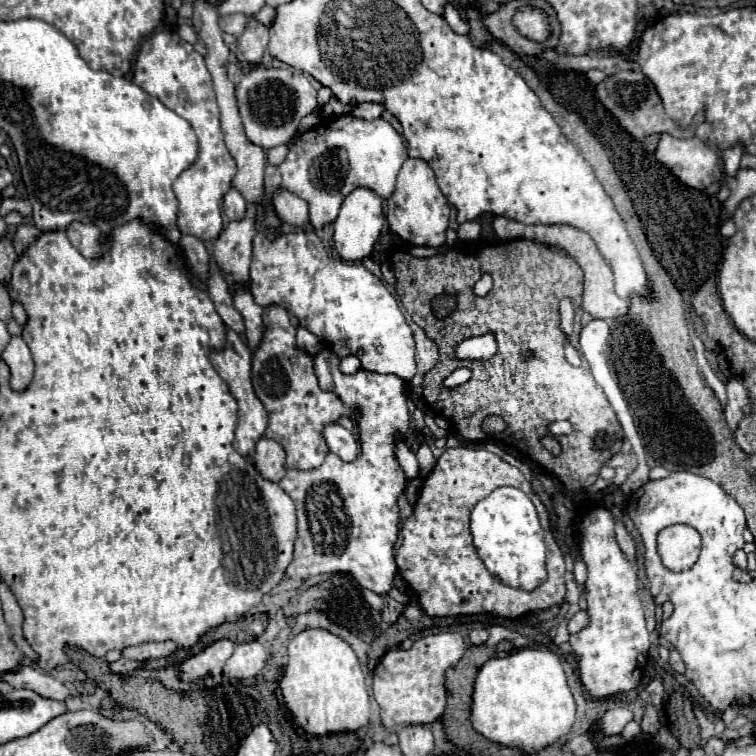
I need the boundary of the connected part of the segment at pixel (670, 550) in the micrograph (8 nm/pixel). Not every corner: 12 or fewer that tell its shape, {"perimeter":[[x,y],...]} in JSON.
{"perimeter":[[687,524],[658,533],[662,562],[673,572],[689,570],[701,536]]}

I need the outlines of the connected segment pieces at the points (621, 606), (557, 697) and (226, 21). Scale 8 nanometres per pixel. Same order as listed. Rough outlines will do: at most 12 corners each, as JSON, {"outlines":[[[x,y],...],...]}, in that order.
{"outlines":[[[613,516],[579,522],[591,624],[569,644],[591,698],[635,690],[649,650]],[[551,650],[491,658],[471,724],[525,754],[569,734],[575,700]],[[245,14],[219,16],[219,26],[227,34],[239,36],[245,28]]]}

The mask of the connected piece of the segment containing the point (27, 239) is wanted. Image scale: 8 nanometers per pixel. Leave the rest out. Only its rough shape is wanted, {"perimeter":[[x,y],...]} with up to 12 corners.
{"perimeter":[[21,224],[15,232],[13,246],[23,254],[41,230],[31,224]]}

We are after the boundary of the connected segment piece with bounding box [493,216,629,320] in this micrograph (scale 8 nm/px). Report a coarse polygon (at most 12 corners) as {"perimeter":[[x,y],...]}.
{"perimeter":[[497,216],[501,240],[565,250],[585,272],[581,308],[593,318],[629,310],[593,238],[567,224],[525,226]]}

